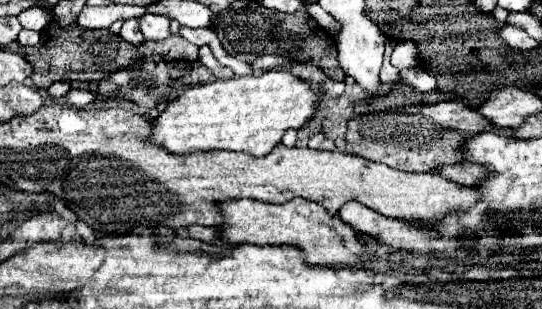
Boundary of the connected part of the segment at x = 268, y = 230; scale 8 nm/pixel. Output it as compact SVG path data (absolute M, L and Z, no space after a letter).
M250 198L226 200L216 204L222 210L222 224L218 224L220 238L232 246L258 244L258 246L296 246L306 254L308 264L358 264L364 260L362 244L356 232L338 216L330 216L320 204L294 198L284 204L270 204Z

